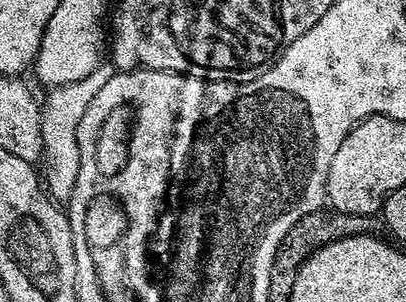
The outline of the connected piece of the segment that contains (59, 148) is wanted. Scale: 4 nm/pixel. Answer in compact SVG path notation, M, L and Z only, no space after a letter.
M99 65L95 71L88 73L75 83L63 83L55 86L54 91L47 97L46 103L41 104L40 133L42 134L42 154L46 163L46 175L44 171L44 186L51 199L59 205L69 204L75 191L79 190L78 174L82 168L80 145L76 141L76 125L80 125L80 117L84 117L84 109L92 101L96 93L116 74L115 68L110 65Z

